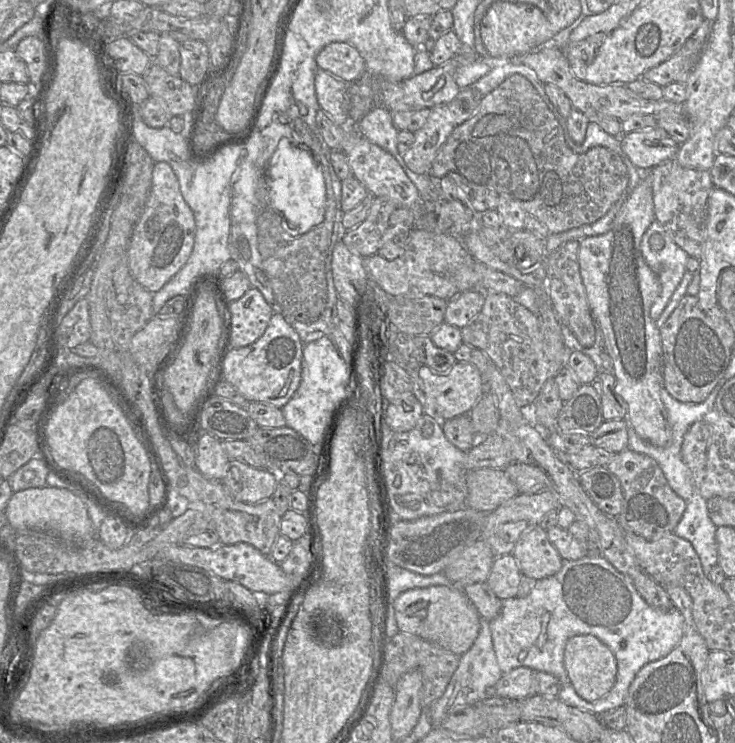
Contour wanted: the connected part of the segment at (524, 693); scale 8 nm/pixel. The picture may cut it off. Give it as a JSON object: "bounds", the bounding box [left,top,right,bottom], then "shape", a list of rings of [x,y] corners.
{"bounds":[495,667,537,699],"shape":[[[518,667],[503,674],[495,686],[495,694],[511,699],[524,699],[537,694],[537,671]]]}

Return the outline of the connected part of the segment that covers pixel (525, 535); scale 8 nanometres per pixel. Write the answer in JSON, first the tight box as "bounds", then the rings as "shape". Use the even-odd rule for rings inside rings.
{"bounds":[512,524,563,581],"shape":[[[538,524],[522,533],[512,555],[516,558],[523,576],[535,581],[556,574],[563,566],[563,559],[549,541],[547,531]]]}

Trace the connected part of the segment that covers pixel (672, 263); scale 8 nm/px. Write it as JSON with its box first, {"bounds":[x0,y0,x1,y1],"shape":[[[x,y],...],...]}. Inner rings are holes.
{"bounds":[641,221,689,320],"shape":[[[653,221],[641,241],[641,252],[649,267],[658,274],[662,290],[655,299],[650,316],[656,320],[668,304],[672,294],[681,282],[686,270],[689,255],[680,248],[658,221]],[[659,234],[664,240],[661,250],[650,247],[650,238]]]}

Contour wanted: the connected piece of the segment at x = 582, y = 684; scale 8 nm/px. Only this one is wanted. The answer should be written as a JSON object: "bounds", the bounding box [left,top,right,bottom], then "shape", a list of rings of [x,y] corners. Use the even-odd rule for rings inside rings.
{"bounds":[564,635,617,701],"shape":[[[593,635],[571,637],[565,646],[564,667],[570,685],[587,701],[595,701],[607,694],[613,687],[617,675],[617,661],[607,645]]]}

